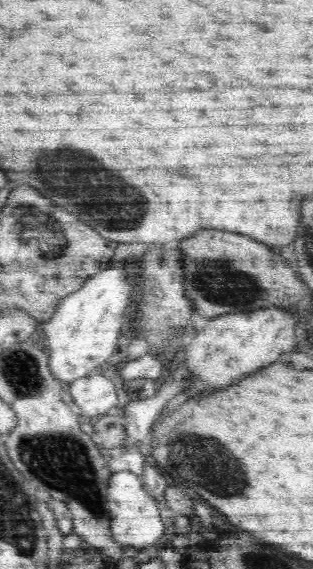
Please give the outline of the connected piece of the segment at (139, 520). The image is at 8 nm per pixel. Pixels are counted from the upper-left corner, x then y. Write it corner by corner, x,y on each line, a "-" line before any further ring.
123,471
112,474
106,505
109,509
109,537
121,548
130,546
135,552
153,546
164,534
165,524
159,515
160,508
153,497
142,489
136,474

